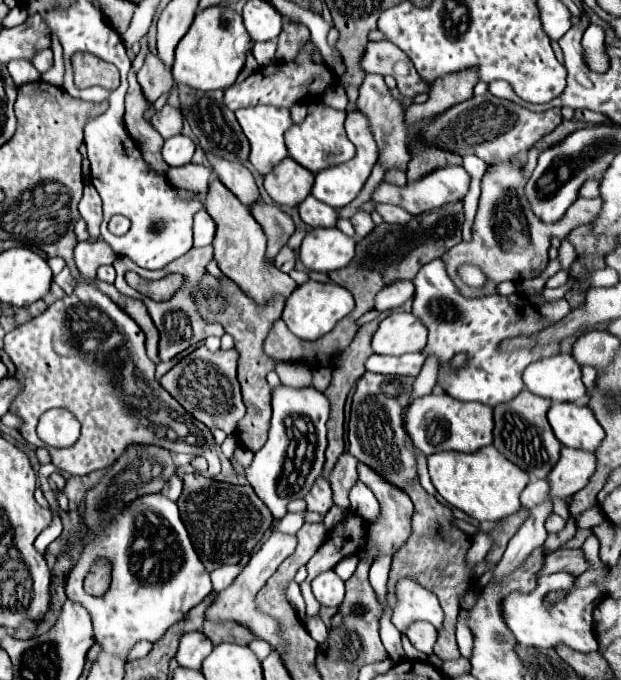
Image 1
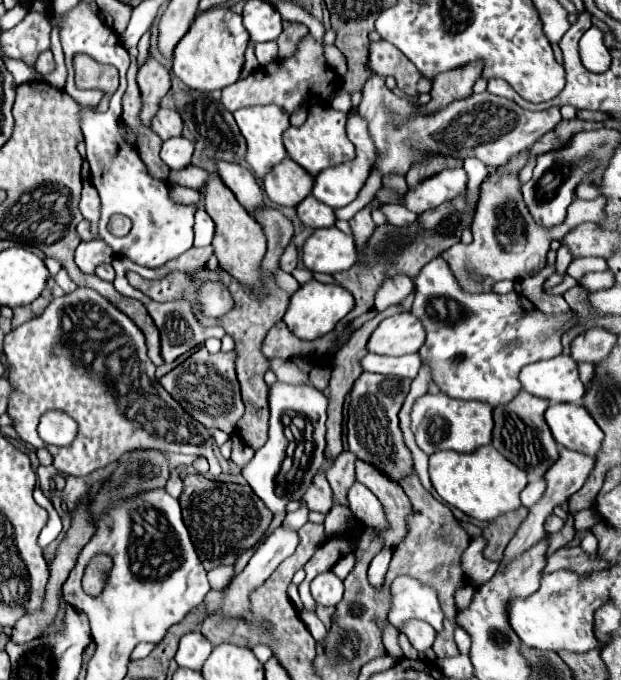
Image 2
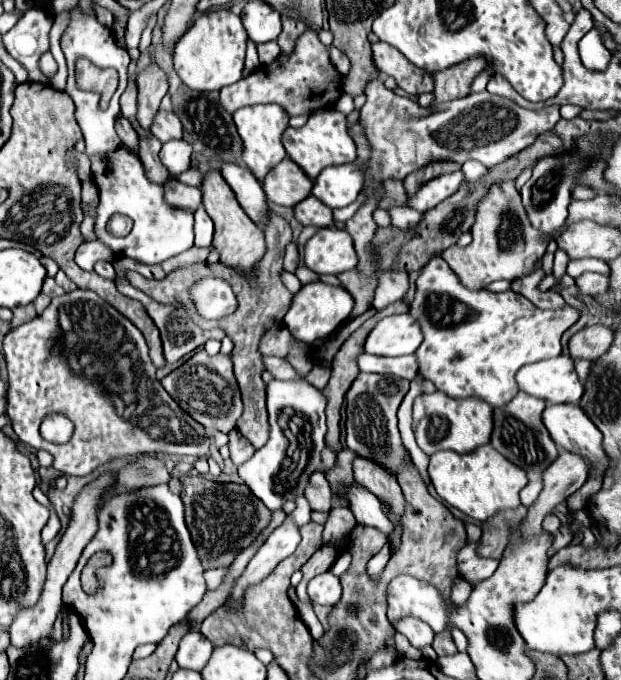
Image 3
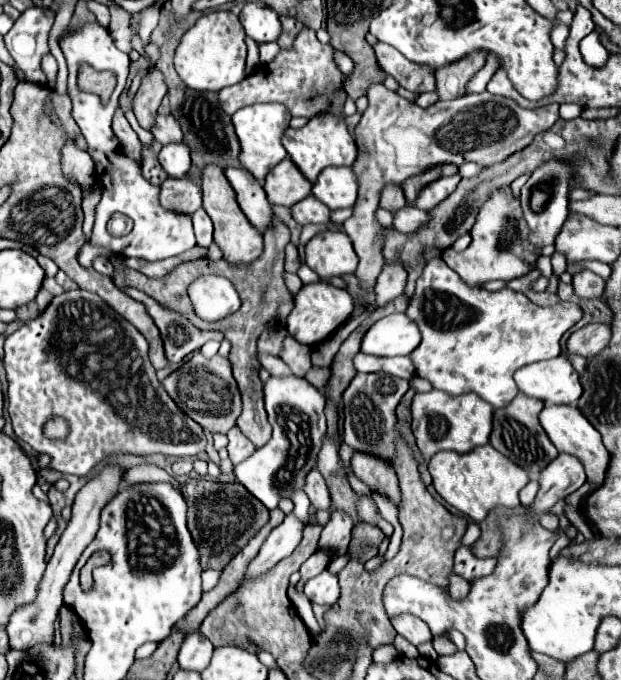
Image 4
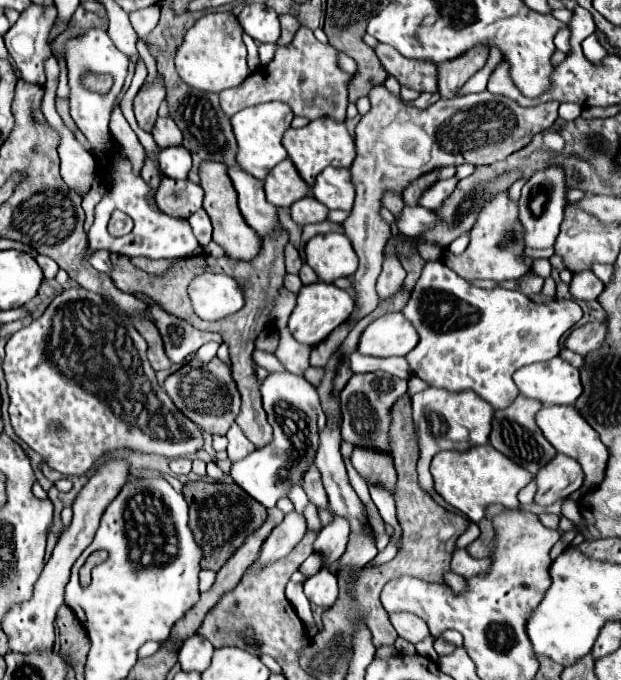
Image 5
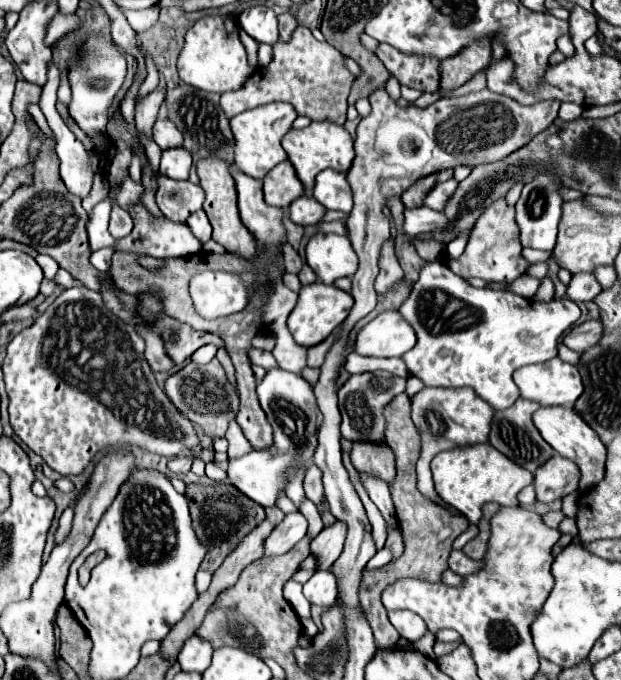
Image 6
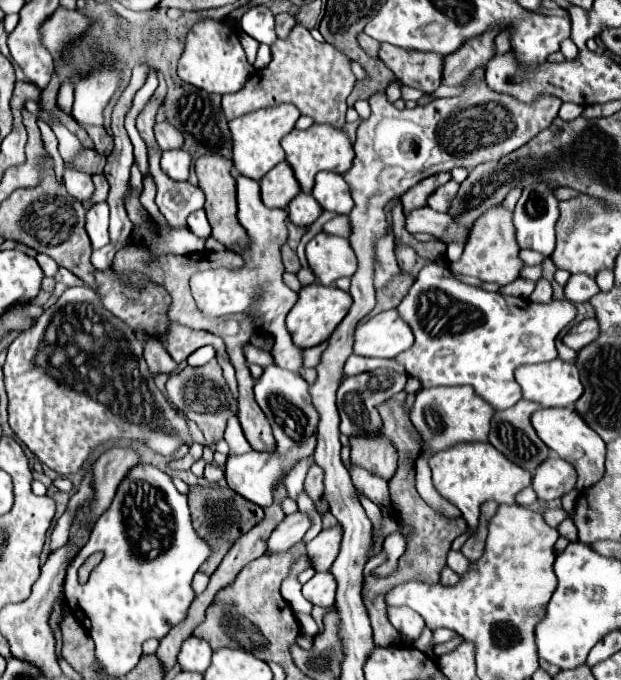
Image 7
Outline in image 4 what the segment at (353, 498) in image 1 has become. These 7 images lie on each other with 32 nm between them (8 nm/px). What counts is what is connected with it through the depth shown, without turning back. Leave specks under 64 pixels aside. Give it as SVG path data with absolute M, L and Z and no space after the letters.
M358 496L358 512L360 512L360 520L362 520L362 522L374 524L374 526L378 526L386 536L392 536L394 532L393 526L390 526L390 524L380 516L380 512L378 512L378 508L376 508L376 502L374 502L372 498L362 498L362 496Z

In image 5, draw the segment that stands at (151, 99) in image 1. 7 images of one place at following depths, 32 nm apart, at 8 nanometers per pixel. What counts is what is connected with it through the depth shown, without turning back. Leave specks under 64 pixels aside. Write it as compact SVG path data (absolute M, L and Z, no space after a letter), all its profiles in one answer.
M160 76L158 80L150 86L150 88L142 88L138 92L138 96L134 98L134 114L136 114L136 122L142 130L150 132L154 122L156 122L156 112L160 108L160 102L164 100L166 96L166 90L160 82Z

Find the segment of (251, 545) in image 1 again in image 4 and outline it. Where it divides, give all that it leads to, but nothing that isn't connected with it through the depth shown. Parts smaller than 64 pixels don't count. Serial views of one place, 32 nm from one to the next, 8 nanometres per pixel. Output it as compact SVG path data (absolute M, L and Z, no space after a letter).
M188 478L182 486L182 496L188 504L188 530L200 548L200 562L202 568L222 570L232 556L254 536L266 522L268 522L268 508L260 504L246 488L238 482L234 484L220 484L208 482L204 478L192 480Z

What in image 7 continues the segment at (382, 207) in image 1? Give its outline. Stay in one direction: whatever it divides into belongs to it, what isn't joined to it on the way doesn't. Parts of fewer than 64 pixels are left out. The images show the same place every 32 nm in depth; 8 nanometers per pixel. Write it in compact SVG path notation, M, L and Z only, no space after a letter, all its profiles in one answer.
M428 206L418 208L406 216L406 230L410 234L426 232L438 238L444 244L466 244L470 236L470 228L458 224L450 214L440 214Z

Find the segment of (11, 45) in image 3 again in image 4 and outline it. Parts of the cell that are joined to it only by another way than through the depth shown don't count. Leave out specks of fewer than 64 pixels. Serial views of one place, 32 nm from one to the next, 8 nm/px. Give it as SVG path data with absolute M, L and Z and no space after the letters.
M32 6L20 14L12 30L4 36L6 48L14 58L16 66L24 72L26 81L46 84L47 78L42 72L42 58L50 52L48 34L54 24L56 12L52 8Z

